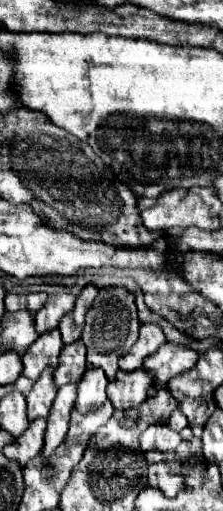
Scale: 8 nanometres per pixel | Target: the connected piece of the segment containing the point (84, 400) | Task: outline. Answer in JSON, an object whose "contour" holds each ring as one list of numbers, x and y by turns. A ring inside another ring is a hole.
{"contour":[[88,369,82,377,82,383,78,383,78,397,74,409,88,413,102,407,102,403,106,403,106,385,108,379,102,369]]}

